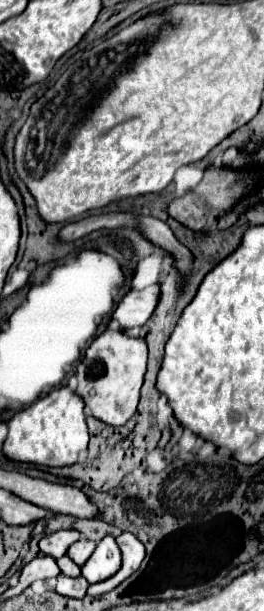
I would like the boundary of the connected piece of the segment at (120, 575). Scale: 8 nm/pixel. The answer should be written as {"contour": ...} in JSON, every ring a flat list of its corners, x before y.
{"contour":[[121,533,119,537,115,537,115,543,119,545,119,551,121,551,121,569,113,577,109,577,107,581,101,581,97,585,89,585,87,595,109,593,111,589,115,589,119,583,123,583,127,577,131,577,139,569,143,557,145,557,143,543,131,533]]}

